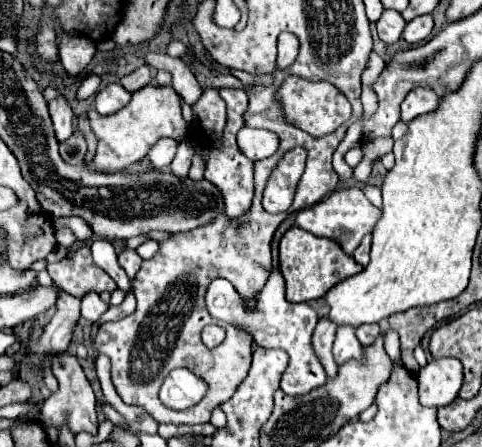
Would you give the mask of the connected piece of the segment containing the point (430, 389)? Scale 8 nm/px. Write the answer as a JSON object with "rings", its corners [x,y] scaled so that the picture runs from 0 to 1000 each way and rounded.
{"rings":[[[940,801],[894,805],[865,837],[869,895],[878,908],[915,913],[936,904],[961,859],[961,819]]]}

